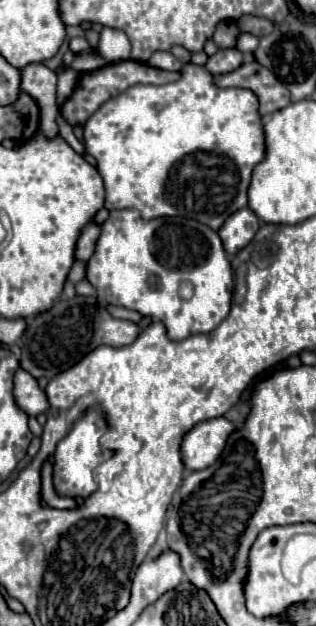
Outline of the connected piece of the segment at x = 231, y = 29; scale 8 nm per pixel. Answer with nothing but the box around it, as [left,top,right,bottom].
[213,22,239,48]

